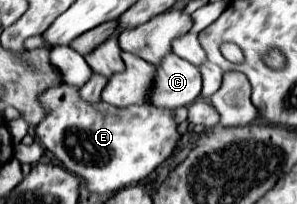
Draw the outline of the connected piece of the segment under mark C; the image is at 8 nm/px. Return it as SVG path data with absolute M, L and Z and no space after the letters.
M169 53L157 67L151 103L155 107L187 107L201 95L201 71L187 59Z

